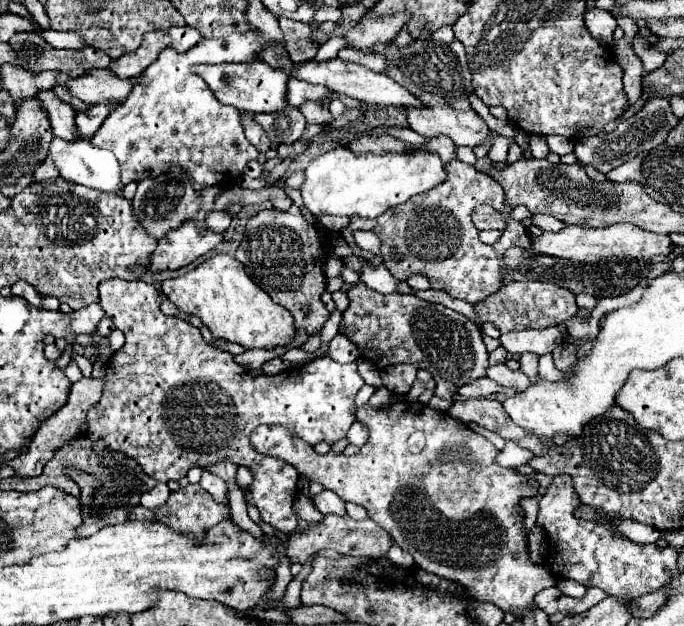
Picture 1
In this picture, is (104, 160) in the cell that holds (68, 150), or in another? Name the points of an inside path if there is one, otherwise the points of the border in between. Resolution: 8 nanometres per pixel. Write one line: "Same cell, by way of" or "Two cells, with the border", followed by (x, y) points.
Same cell, by way of (86, 154)

